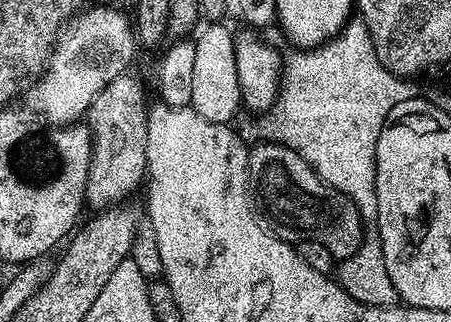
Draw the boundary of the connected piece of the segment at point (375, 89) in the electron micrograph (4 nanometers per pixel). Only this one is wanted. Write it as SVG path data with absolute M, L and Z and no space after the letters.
M355 16L345 23L339 33L320 46L299 48L296 54L286 55L283 73L279 83L279 95L275 97L275 105L266 111L263 126L267 129L268 139L281 142L302 156L315 169L315 174L325 184L329 184L344 194L357 208L363 221L363 239L353 252L353 256L342 259L337 266L339 286L353 296L353 300L366 306L393 306L400 301L397 288L393 288L393 280L389 280L389 268L385 268L385 252L379 239L379 217L377 216L377 136L381 136L381 128L389 116L389 112L397 104L409 100L413 96L412 83L406 78L399 78L381 60L377 60L377 48L373 48L373 40L369 36L369 28L362 17Z

